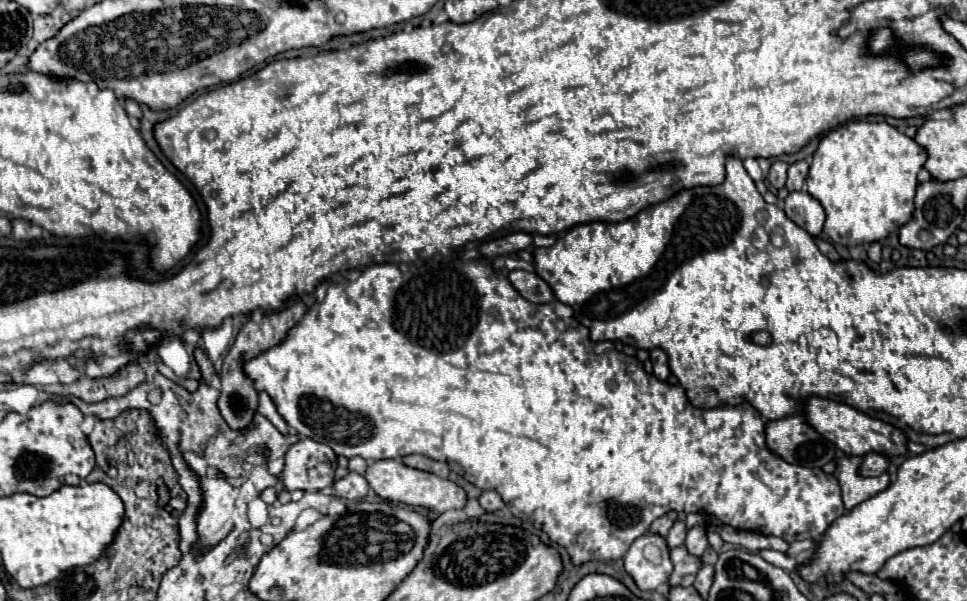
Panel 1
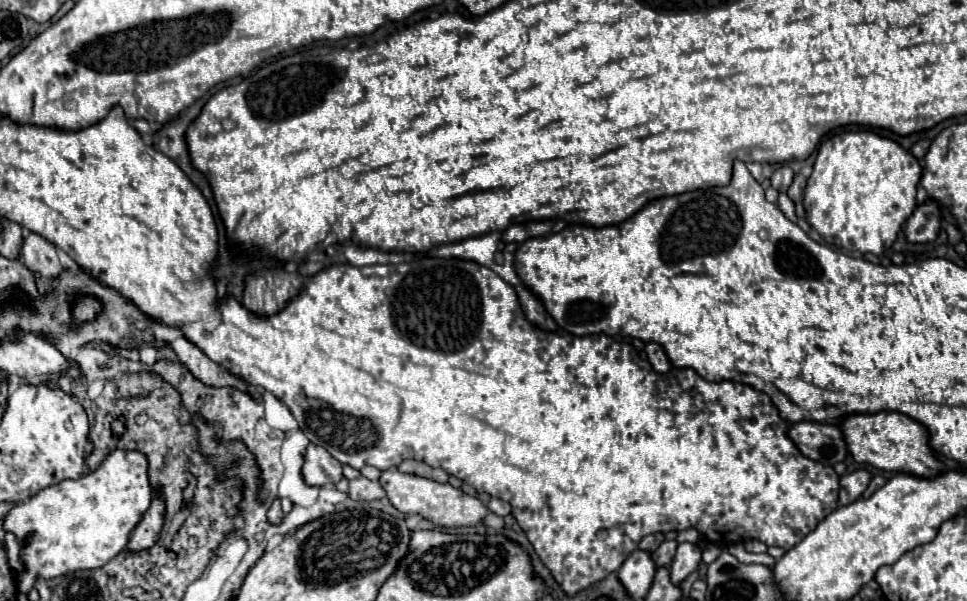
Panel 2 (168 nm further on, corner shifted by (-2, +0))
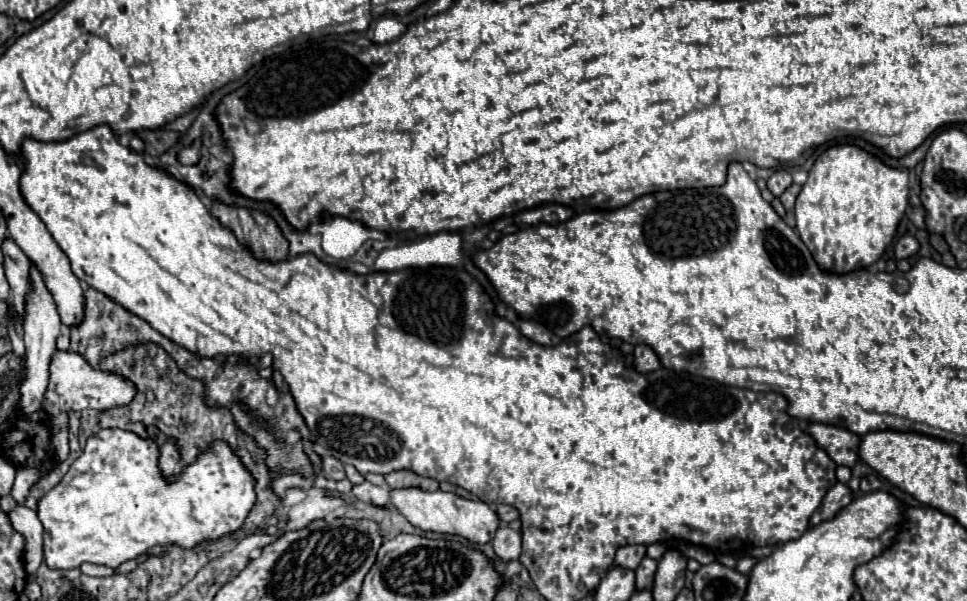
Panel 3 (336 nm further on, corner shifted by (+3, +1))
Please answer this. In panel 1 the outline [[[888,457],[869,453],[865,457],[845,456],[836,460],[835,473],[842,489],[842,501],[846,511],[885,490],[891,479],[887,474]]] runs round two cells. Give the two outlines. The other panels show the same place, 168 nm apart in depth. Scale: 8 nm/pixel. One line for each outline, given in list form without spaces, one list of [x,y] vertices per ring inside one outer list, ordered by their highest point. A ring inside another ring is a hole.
[[[869,453],[862,457],[863,461],[859,467],[859,475],[861,477],[878,477],[887,472],[888,457],[880,453]]]
[[[845,456],[836,460],[837,467],[832,475],[837,478],[841,486],[842,501],[846,511],[852,510],[862,501],[885,490],[891,482],[887,473],[878,477],[861,477],[859,467],[862,461],[862,458],[853,456]]]

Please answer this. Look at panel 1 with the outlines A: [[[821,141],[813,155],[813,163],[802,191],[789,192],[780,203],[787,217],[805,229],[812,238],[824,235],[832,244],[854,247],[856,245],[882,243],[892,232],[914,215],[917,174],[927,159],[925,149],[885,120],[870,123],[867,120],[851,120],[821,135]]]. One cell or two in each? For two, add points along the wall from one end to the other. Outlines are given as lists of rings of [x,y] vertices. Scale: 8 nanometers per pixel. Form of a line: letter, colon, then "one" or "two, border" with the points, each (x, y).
A: two, border (804, 189), (824, 210), (824, 223), (821, 231), (823, 234)

